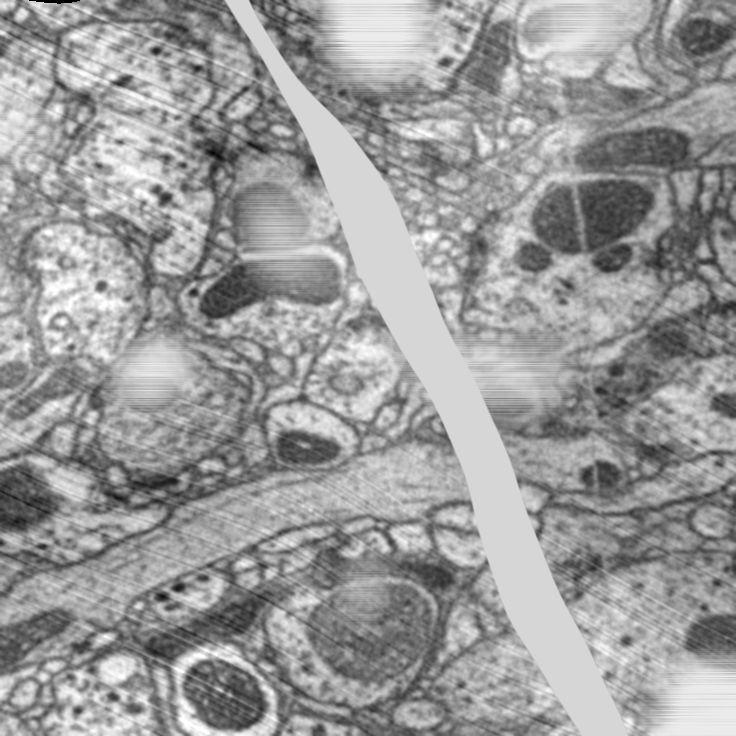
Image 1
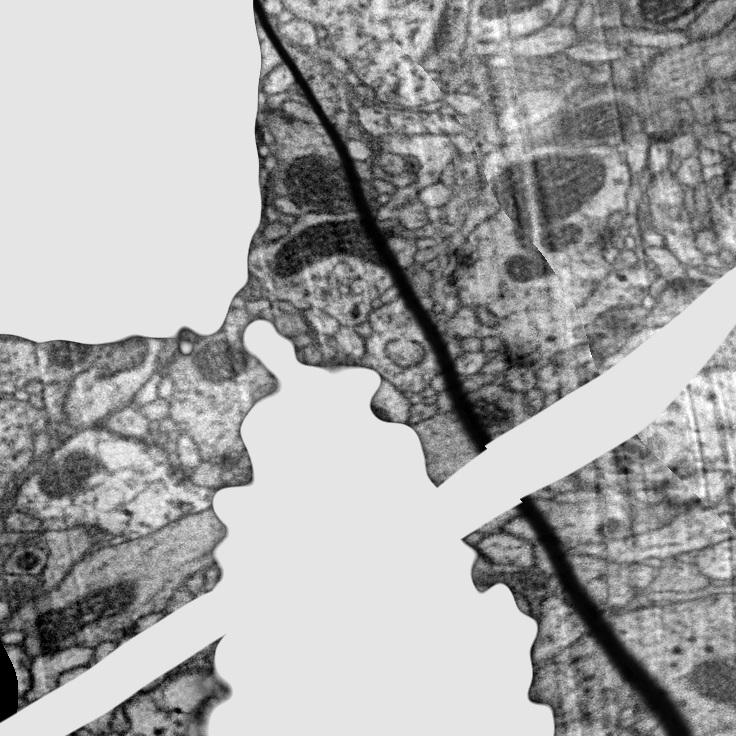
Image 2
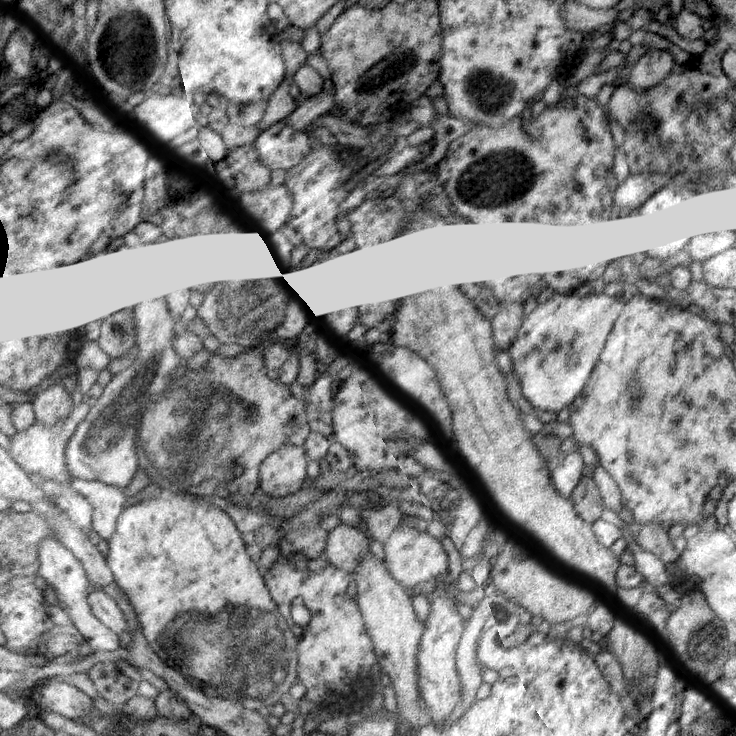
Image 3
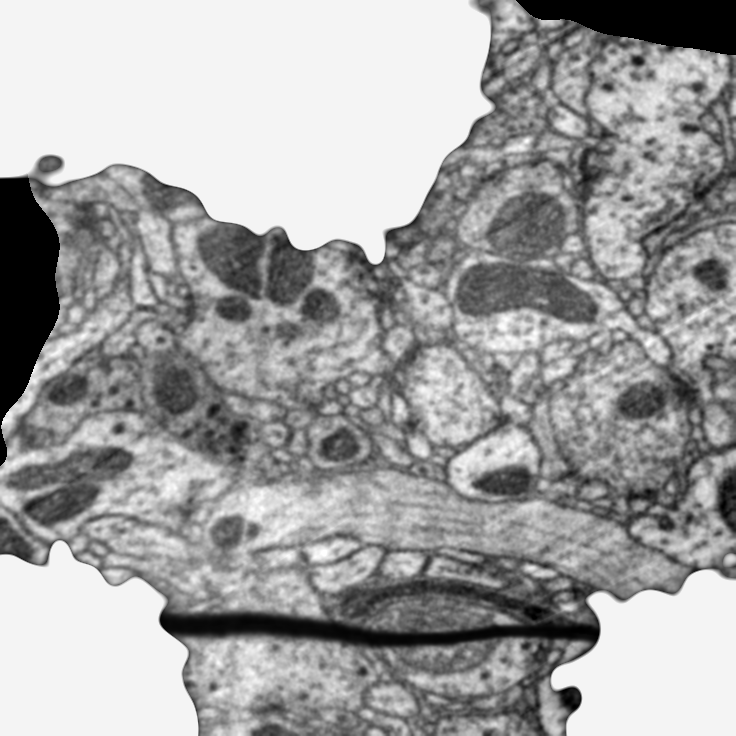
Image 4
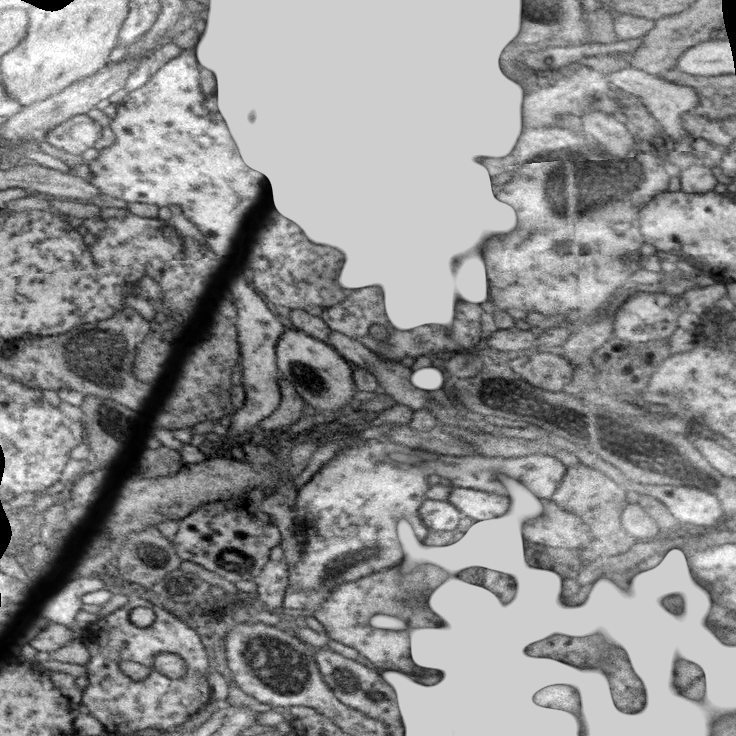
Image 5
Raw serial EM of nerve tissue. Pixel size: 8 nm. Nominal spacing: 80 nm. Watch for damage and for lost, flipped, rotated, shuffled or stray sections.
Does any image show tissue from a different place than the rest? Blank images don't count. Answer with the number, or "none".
3

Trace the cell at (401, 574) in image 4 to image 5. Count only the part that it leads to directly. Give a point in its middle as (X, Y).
(492, 510)

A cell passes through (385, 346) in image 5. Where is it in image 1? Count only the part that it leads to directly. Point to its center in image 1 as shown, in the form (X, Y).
(369, 353)

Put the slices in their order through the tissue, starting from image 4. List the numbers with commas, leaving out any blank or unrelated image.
4, 1, 2, 5

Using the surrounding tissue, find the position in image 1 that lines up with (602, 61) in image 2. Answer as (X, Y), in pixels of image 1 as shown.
(643, 89)

